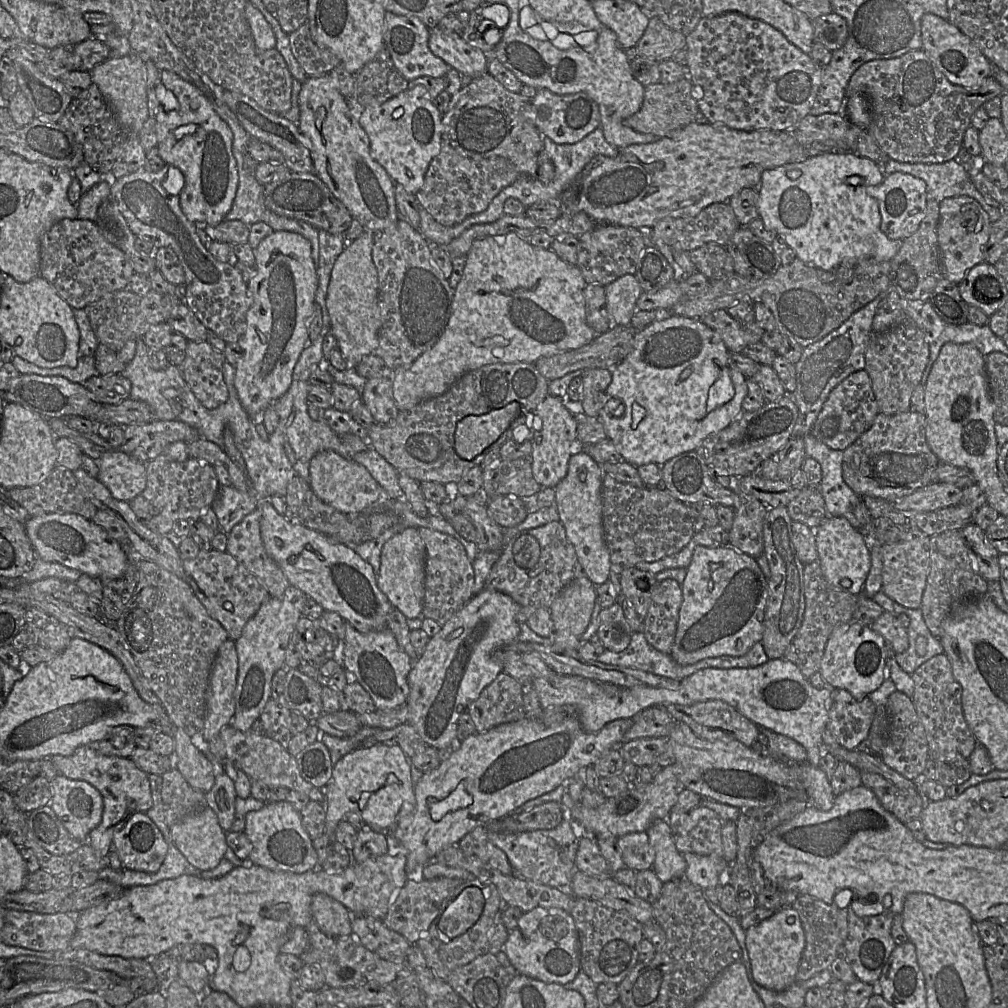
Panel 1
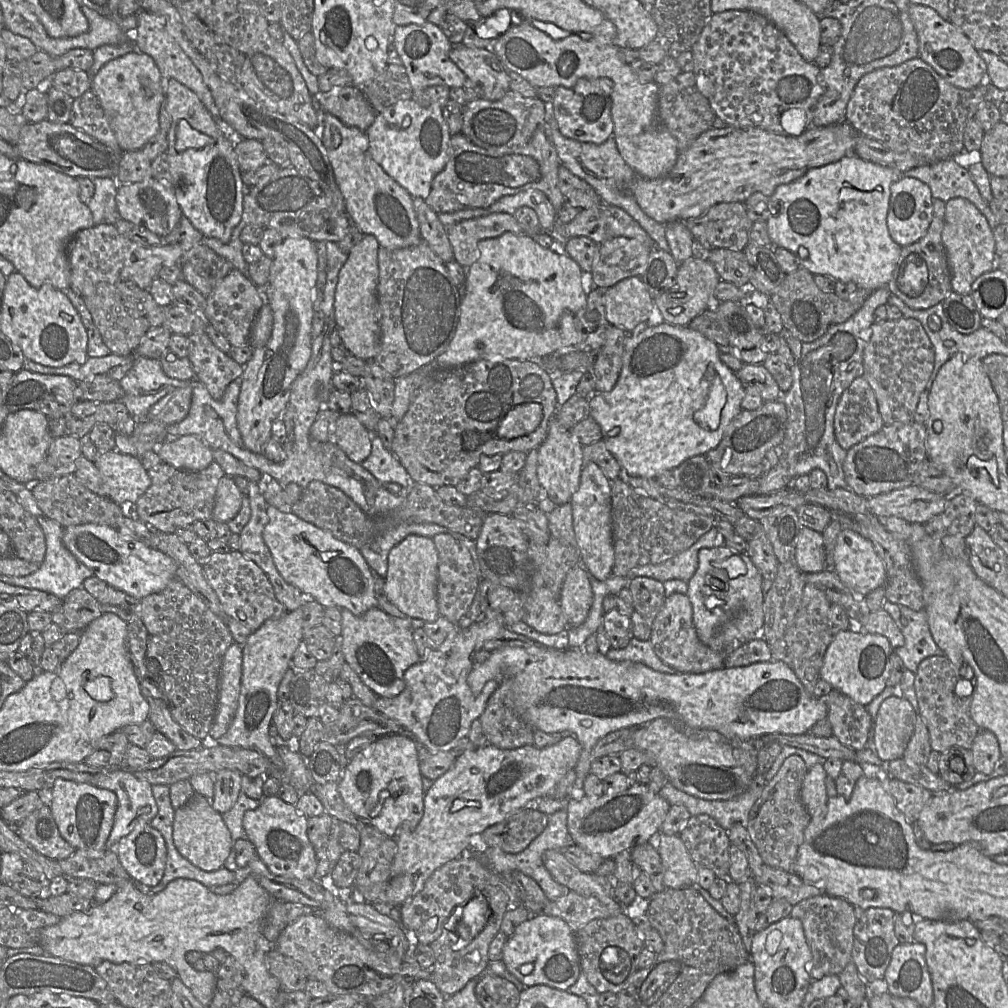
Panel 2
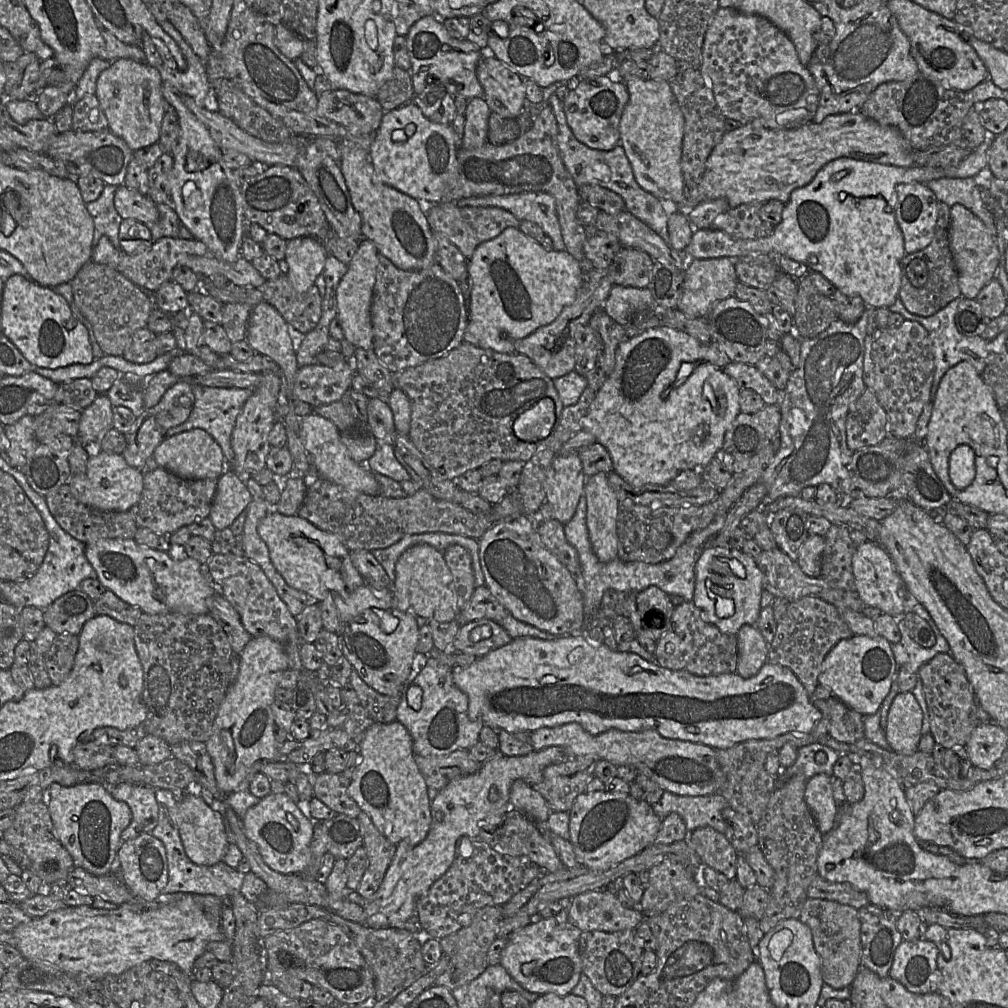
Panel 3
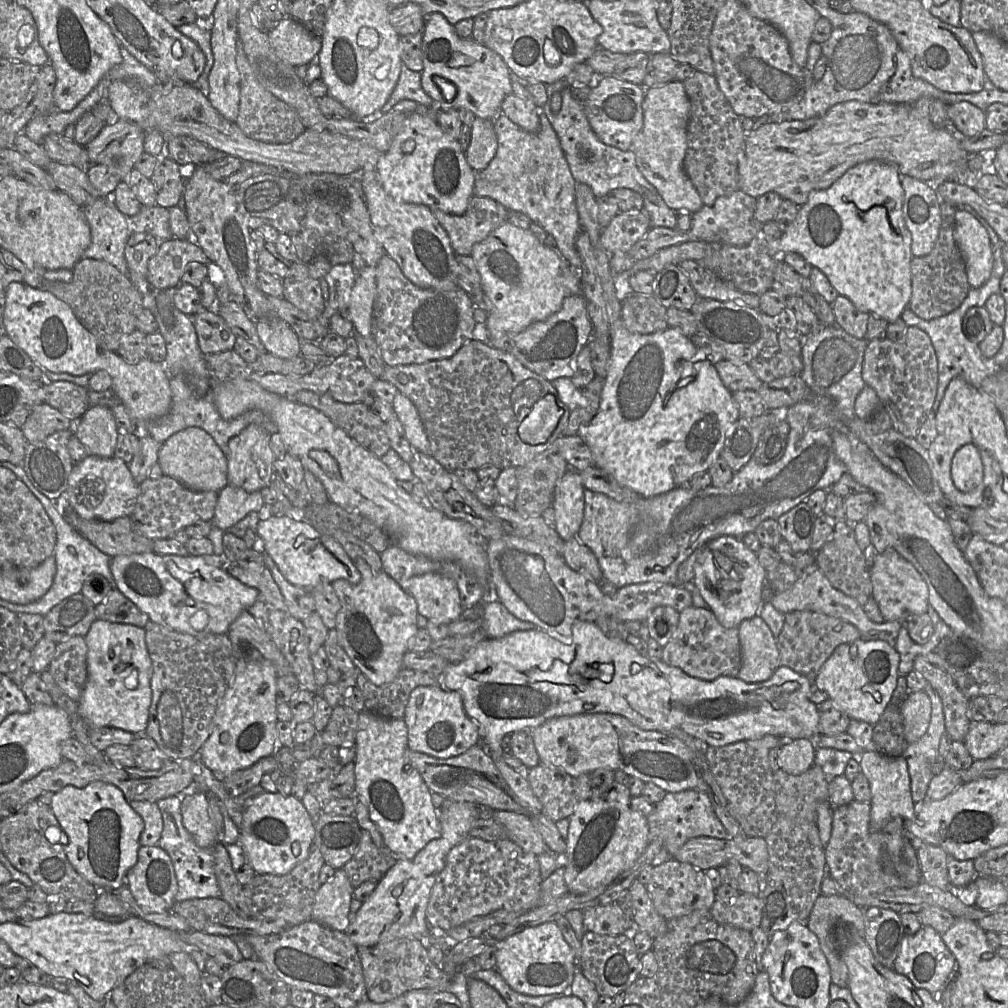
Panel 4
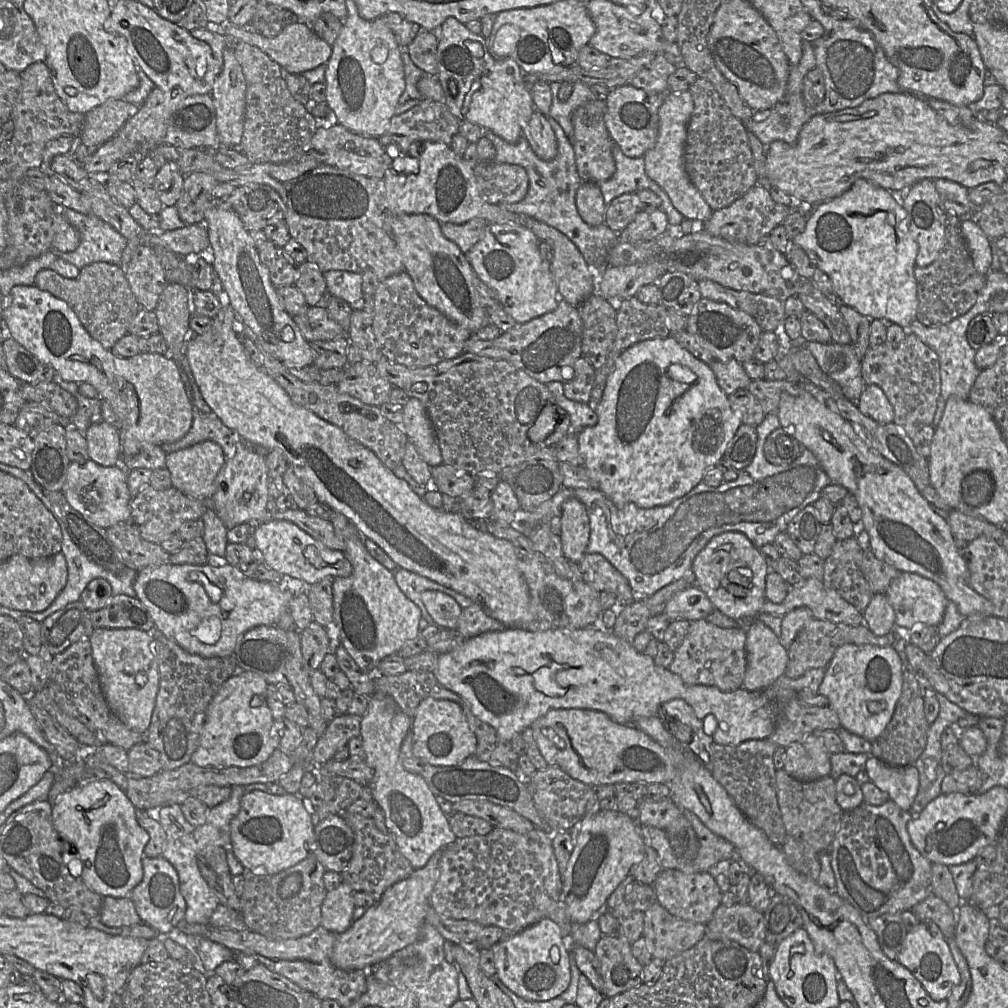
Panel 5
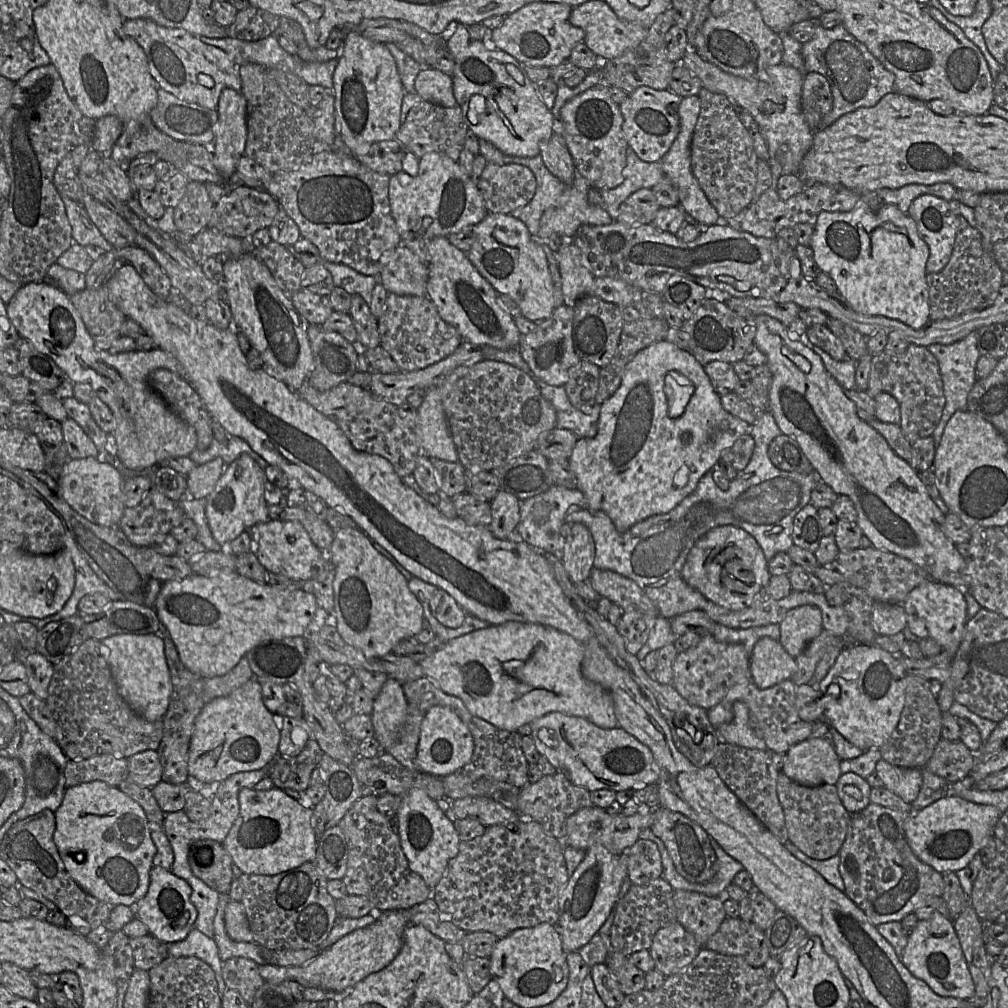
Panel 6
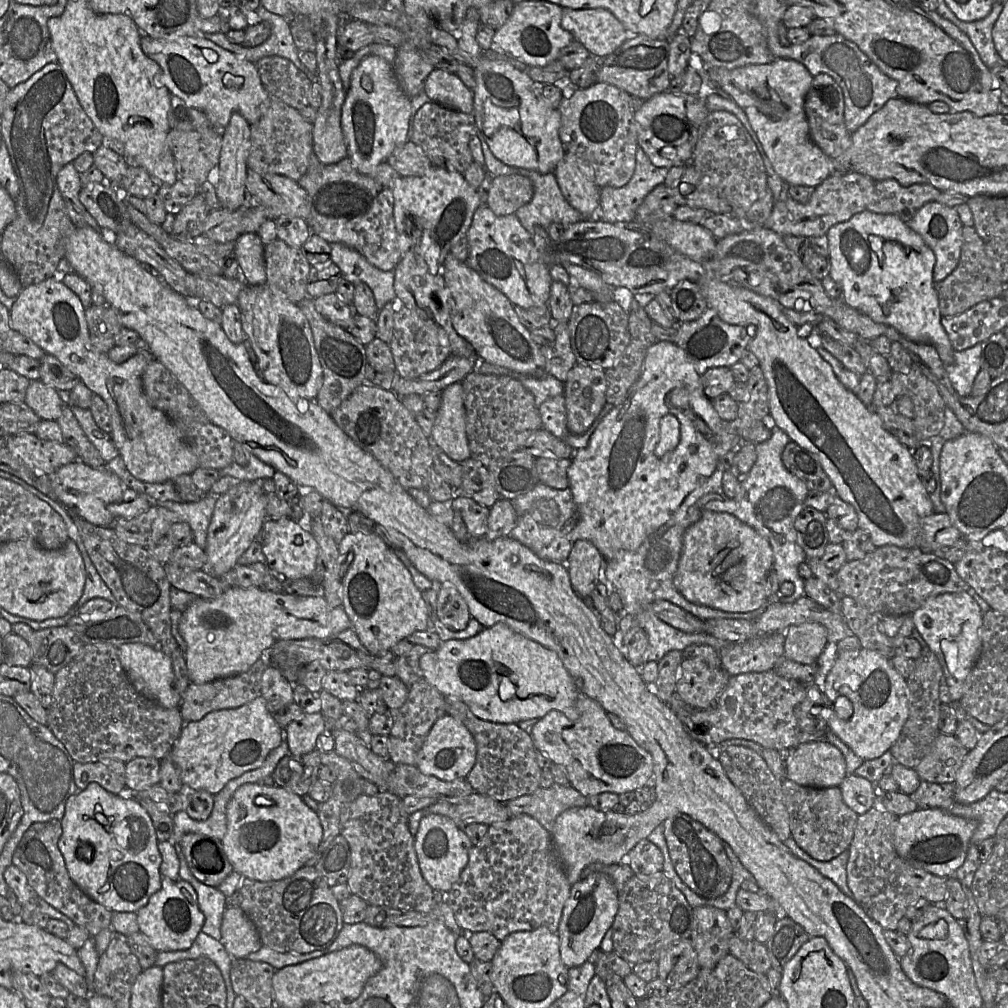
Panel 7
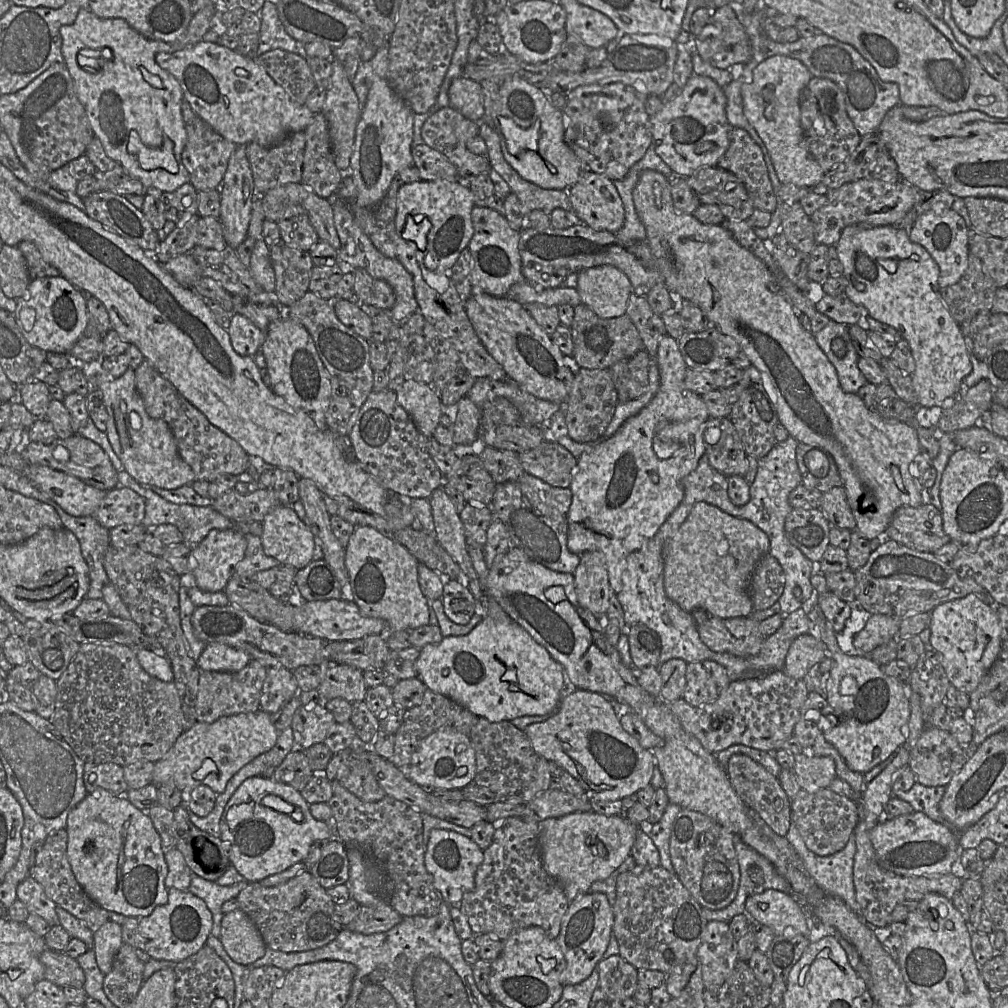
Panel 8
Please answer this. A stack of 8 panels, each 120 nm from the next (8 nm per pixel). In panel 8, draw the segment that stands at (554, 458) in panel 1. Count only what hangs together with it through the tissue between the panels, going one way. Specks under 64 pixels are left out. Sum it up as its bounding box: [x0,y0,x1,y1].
[574,551,615,617]

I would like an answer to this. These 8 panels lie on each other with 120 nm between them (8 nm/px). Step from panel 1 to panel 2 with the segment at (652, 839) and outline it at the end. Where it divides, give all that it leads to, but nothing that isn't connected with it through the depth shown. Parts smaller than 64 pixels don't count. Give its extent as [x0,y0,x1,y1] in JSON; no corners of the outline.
[654,833,698,888]

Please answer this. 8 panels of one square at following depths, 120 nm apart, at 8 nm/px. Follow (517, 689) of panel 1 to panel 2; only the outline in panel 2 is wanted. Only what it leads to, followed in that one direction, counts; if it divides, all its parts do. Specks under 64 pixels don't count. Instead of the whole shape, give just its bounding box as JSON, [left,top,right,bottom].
[479,681,534,749]

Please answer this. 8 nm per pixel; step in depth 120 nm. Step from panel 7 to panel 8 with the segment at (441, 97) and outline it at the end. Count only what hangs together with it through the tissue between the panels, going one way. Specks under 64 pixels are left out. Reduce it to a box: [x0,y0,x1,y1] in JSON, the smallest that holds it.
[449,77,484,121]

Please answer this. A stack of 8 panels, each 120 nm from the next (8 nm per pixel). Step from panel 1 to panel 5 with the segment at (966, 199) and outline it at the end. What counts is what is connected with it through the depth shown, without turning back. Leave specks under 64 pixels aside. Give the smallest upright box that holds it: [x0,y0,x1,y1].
[962,220,992,275]

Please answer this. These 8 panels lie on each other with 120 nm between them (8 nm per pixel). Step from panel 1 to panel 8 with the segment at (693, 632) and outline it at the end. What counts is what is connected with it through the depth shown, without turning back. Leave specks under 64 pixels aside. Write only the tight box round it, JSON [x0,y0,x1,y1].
[664,502,769,617]

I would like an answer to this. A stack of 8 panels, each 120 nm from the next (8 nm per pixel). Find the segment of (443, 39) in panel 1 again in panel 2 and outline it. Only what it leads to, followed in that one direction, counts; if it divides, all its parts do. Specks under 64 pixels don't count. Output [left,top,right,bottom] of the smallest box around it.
[449,43,510,101]

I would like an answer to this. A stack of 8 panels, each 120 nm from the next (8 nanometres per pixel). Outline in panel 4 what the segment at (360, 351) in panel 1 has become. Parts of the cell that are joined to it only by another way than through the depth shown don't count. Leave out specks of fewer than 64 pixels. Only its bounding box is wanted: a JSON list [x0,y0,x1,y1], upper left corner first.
[346,265,376,337]

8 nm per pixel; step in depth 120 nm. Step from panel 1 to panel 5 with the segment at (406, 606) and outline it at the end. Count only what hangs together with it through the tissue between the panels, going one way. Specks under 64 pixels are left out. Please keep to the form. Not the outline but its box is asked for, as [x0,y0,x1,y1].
[421,590,462,629]

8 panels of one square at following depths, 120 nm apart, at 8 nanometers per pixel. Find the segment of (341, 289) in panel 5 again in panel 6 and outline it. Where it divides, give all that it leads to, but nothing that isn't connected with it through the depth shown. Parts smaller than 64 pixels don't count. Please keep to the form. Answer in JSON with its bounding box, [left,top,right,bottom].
[321,262,379,304]

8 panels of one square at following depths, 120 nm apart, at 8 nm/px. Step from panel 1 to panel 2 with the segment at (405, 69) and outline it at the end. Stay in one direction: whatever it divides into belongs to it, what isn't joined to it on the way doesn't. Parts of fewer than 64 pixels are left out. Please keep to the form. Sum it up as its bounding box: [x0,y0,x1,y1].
[391,23,467,91]

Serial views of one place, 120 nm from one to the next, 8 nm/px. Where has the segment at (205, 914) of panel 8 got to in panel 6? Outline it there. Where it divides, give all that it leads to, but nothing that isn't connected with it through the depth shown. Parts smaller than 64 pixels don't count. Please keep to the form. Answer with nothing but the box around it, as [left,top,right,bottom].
[136,866,197,943]

